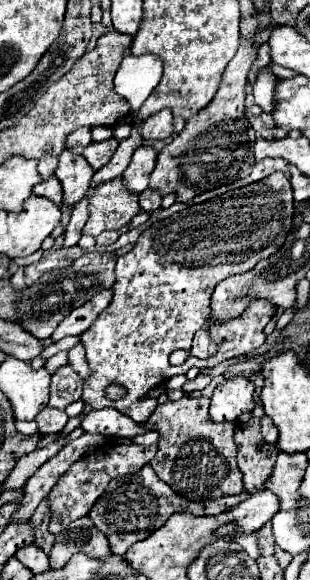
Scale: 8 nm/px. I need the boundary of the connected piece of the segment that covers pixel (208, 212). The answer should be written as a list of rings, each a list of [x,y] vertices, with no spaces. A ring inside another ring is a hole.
[[[274,172],[254,184],[248,184],[244,188],[232,190],[222,194],[218,200],[208,200],[202,204],[188,206],[188,210],[174,214],[172,218],[158,220],[154,222],[148,230],[140,234],[136,240],[134,248],[116,260],[116,294],[112,302],[108,304],[106,310],[100,312],[92,328],[88,328],[80,338],[86,348],[86,358],[92,368],[92,376],[84,380],[84,402],[90,404],[92,408],[116,408],[118,412],[130,416],[134,422],[146,422],[148,416],[154,412],[158,406],[156,398],[144,398],[152,388],[158,384],[166,382],[174,374],[184,374],[192,366],[206,370],[214,368],[220,362],[250,354],[256,348],[260,348],[266,340],[264,326],[270,322],[270,316],[276,314],[276,306],[270,300],[256,300],[256,306],[248,306],[240,318],[228,320],[228,322],[212,322],[212,340],[220,346],[218,354],[200,360],[200,358],[190,358],[182,366],[172,366],[170,364],[170,354],[174,350],[186,350],[190,352],[192,346],[192,336],[208,322],[210,318],[210,300],[212,292],[218,282],[222,282],[228,276],[234,274],[244,274],[248,270],[254,270],[254,266],[276,254],[282,244],[286,242],[286,236],[292,228],[292,214],[294,214],[294,200],[292,200],[292,186],[290,180],[286,178],[284,172]],[[110,384],[120,384],[130,396],[122,396],[118,400],[110,400],[106,396],[106,388]]]

